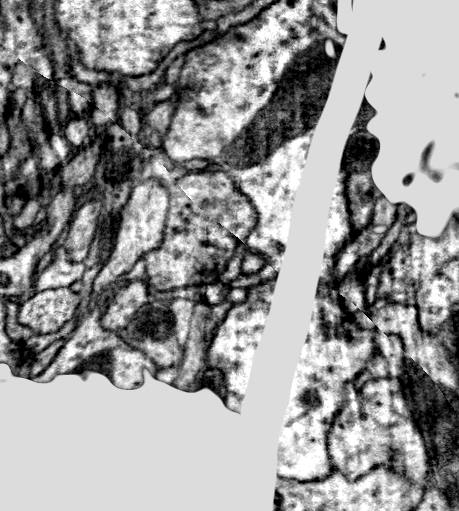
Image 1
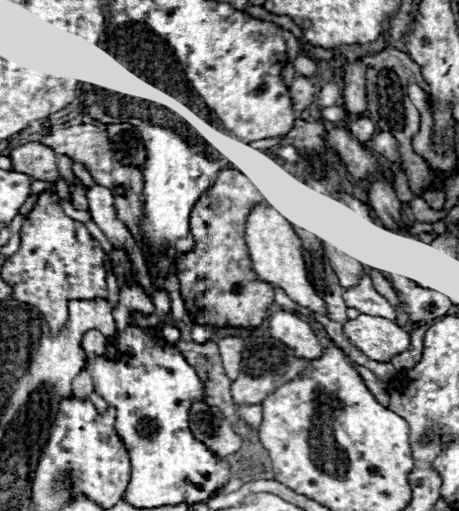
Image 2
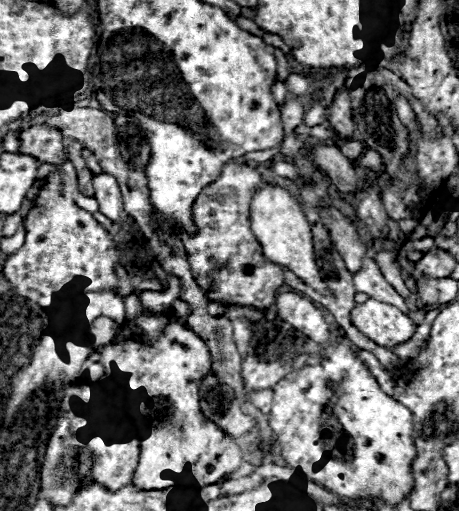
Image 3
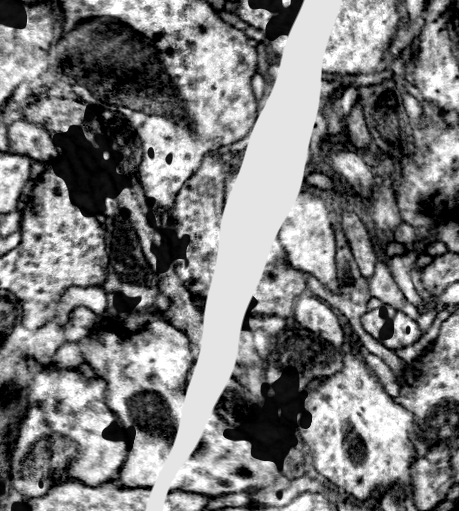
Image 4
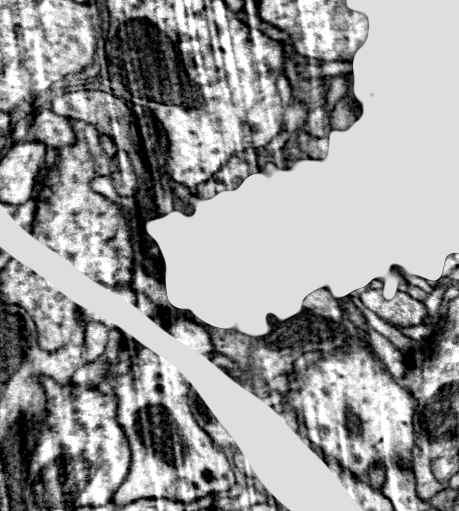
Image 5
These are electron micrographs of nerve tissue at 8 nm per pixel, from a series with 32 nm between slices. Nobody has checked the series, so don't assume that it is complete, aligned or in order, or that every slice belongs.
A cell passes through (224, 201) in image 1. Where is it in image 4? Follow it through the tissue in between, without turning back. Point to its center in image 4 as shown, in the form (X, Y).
(204, 250)

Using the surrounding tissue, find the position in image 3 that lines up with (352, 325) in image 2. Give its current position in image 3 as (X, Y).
(359, 311)

